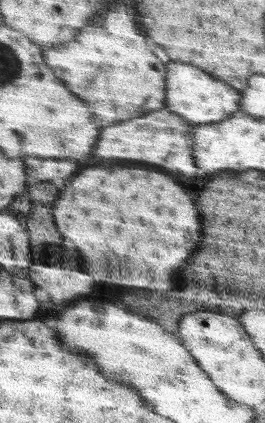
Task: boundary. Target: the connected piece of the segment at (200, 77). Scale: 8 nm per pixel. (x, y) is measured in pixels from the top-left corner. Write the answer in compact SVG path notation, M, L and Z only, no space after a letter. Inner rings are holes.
M189 63L169 65L168 102L166 107L182 115L187 121L197 124L212 124L223 121L237 113L243 101L244 90L225 83L223 79L209 75L207 71Z

